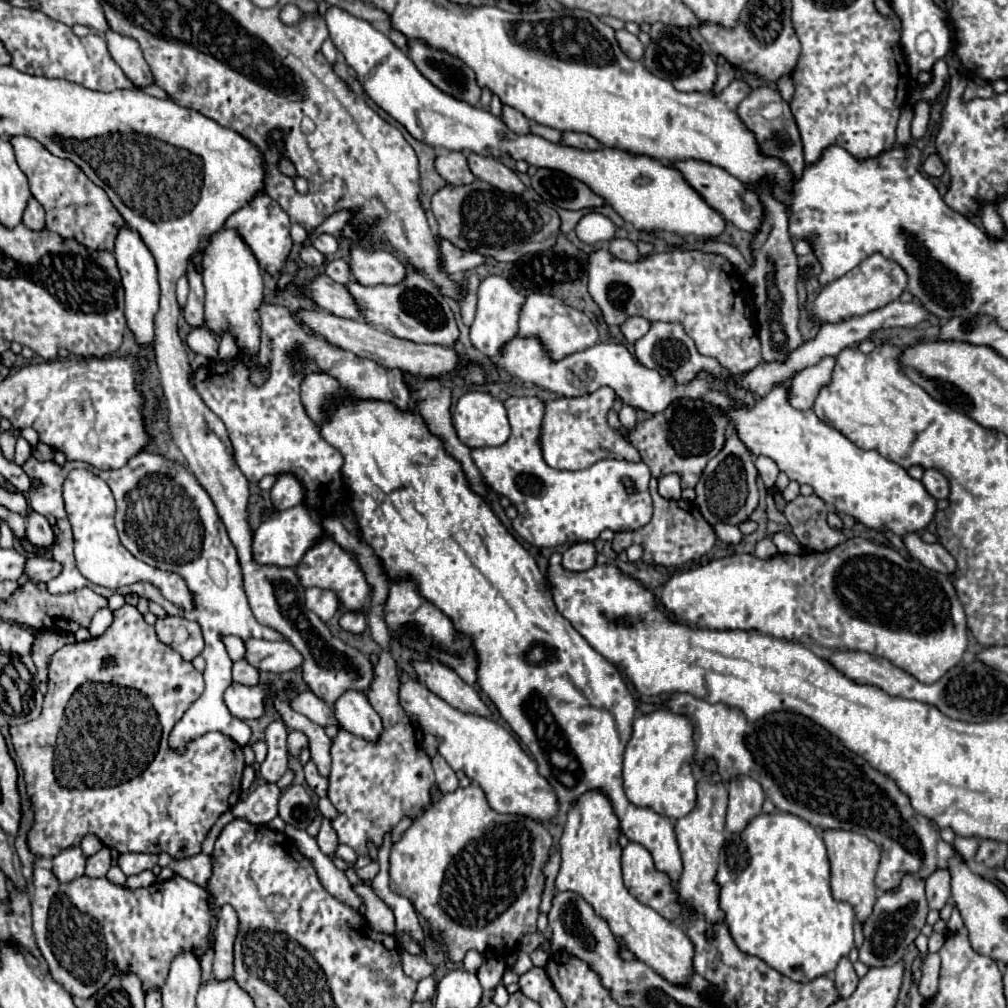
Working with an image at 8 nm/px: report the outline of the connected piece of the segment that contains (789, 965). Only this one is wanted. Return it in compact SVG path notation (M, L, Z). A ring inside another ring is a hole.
M760 814L748 824L746 830L742 830L742 838L740 834L728 834L728 840L720 852L716 880L722 888L720 908L726 912L726 924L736 946L750 956L762 958L770 968L796 982L810 982L832 972L838 960L848 956L854 948L854 910L850 904L836 902L832 898L824 840L816 828L794 814Z

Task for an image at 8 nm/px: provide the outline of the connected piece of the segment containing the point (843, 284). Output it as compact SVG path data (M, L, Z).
M876 252L876 254L868 256L866 260L862 260L856 268L846 272L842 278L834 280L822 288L822 292L812 302L812 308L810 308L810 312L814 316L810 326L818 326L818 320L840 322L850 316L864 316L872 310L878 310L878 308L898 300L900 294L904 292L906 284L908 284L908 276L906 276L904 268L900 268L894 260L888 260L880 252Z

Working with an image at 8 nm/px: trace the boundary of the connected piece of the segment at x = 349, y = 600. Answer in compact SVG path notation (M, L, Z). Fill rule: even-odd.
M324 532L324 536L314 546L310 546L310 550L306 550L302 560L296 564L296 574L304 588L316 586L336 592L340 604L346 610L362 610L366 602L372 598L372 586L366 582L366 576L360 564L356 562L354 554L344 550L338 542L334 542L334 538L328 532Z

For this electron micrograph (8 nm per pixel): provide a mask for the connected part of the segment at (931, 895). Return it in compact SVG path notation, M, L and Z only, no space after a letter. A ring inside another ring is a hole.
M936 870L932 876L924 880L926 884L926 900L930 902L930 910L942 910L950 900L950 872Z

